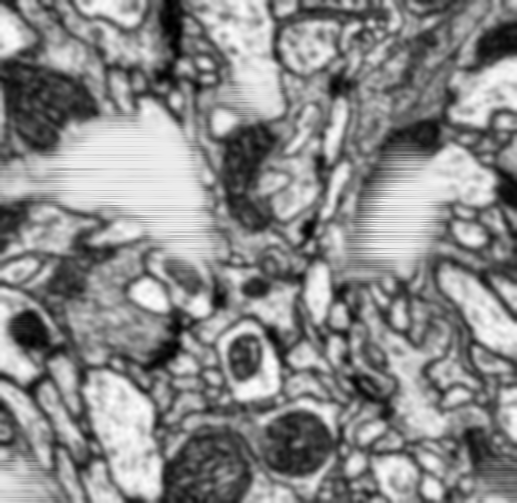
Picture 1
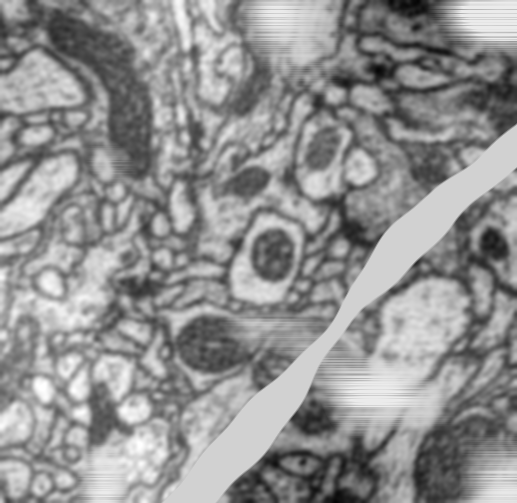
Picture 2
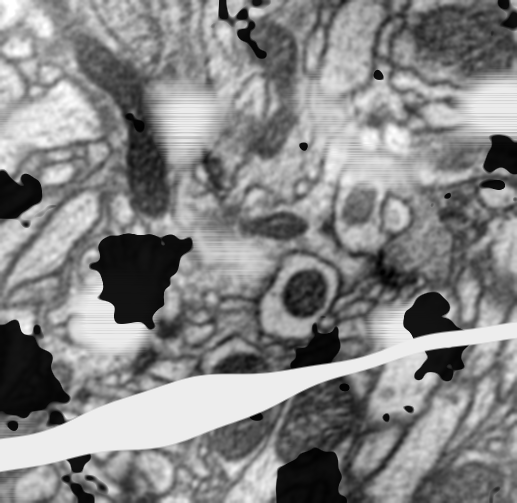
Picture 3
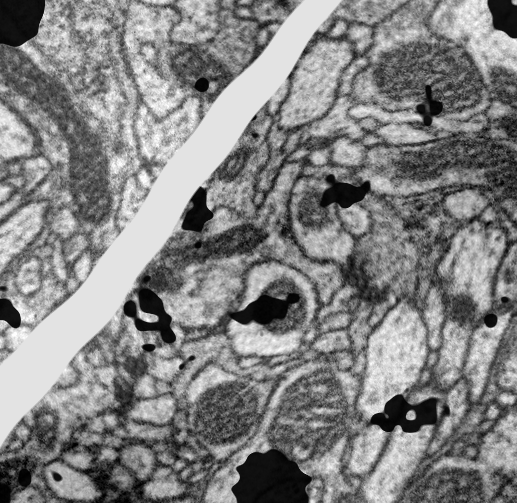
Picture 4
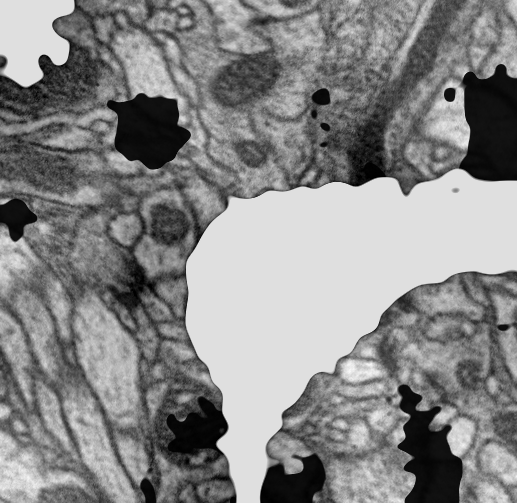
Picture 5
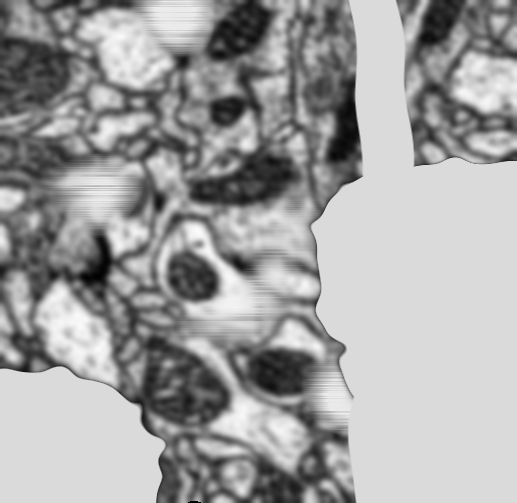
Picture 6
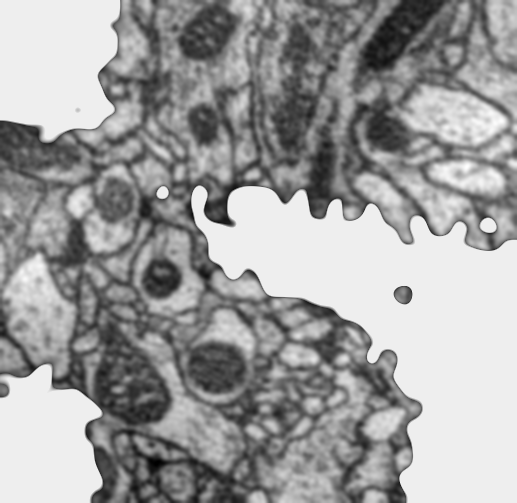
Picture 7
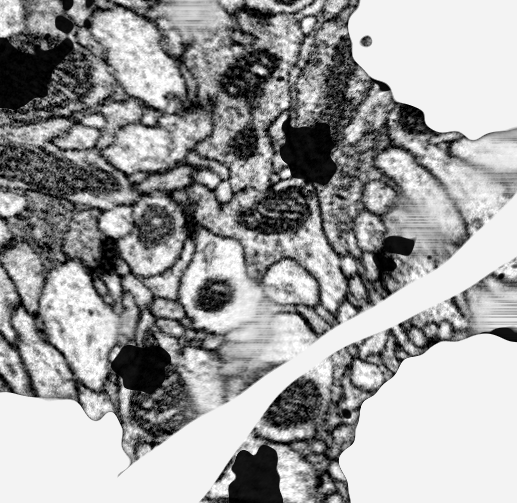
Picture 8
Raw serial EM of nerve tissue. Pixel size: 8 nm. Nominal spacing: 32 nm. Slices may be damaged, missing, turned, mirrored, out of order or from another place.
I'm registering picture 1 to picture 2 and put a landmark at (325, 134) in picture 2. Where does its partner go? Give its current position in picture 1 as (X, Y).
(181, 266)

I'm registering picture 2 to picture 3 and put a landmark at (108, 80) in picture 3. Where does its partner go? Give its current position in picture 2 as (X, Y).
(82, 51)

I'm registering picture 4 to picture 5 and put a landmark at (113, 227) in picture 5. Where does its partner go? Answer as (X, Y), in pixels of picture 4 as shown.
(365, 215)

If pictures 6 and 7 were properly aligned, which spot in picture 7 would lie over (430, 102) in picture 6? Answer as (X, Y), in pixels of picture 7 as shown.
(371, 133)

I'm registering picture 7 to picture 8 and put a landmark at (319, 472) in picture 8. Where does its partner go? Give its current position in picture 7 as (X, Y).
(235, 432)

